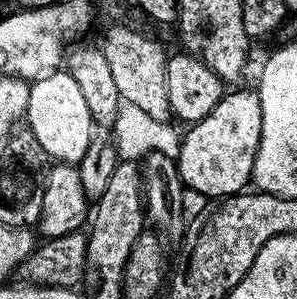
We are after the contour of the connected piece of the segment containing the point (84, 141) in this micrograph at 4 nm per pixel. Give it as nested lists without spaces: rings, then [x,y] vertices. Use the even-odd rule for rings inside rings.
[[[54,72],[30,83],[25,121],[48,156],[59,164],[77,164],[85,156],[93,137],[89,107],[77,81],[67,72]]]

